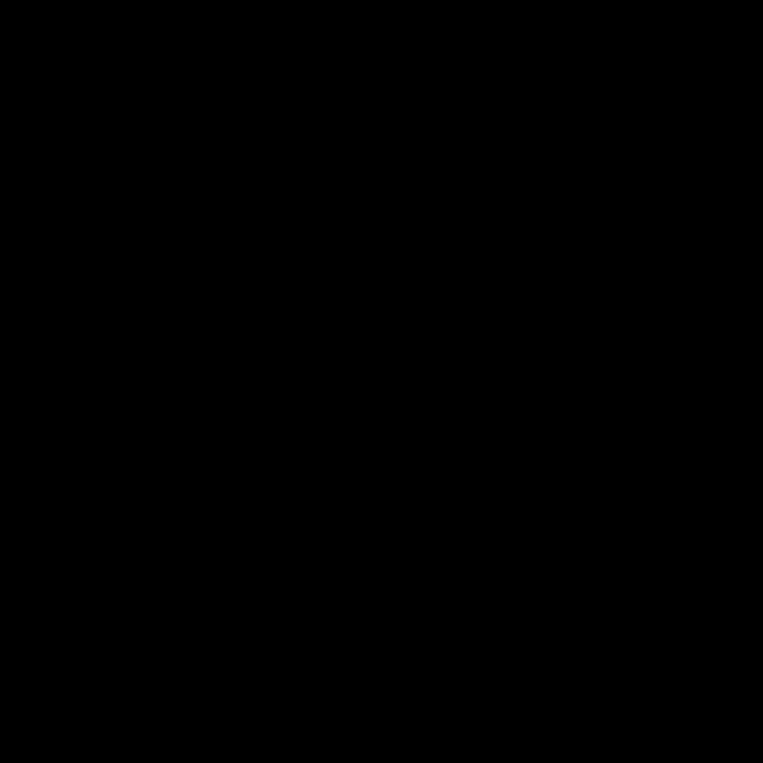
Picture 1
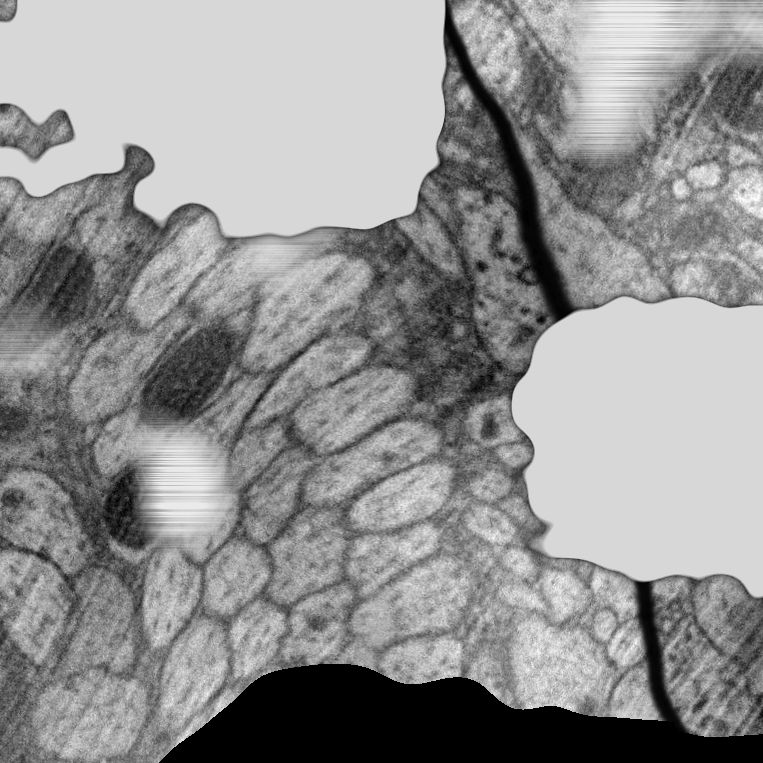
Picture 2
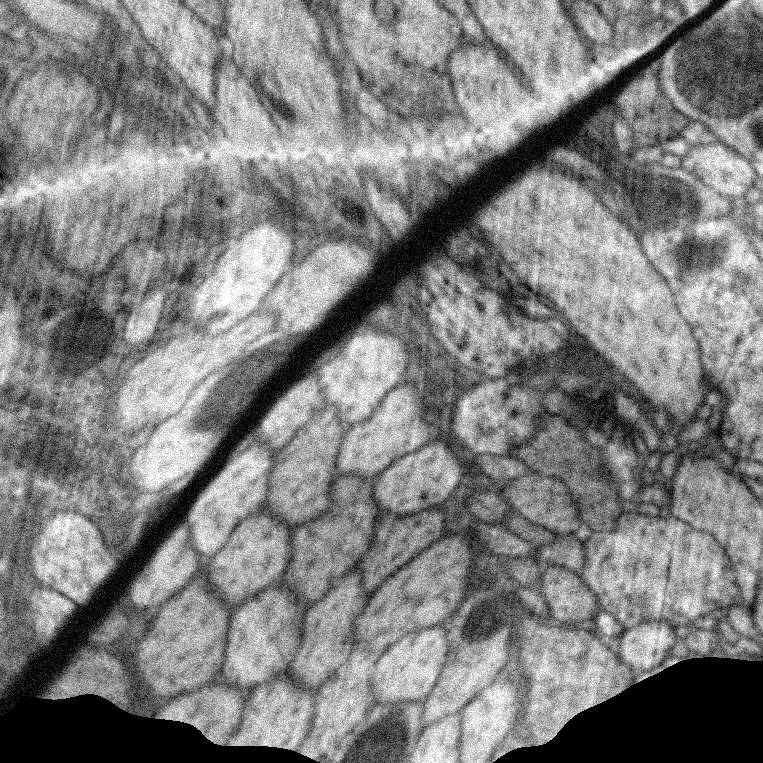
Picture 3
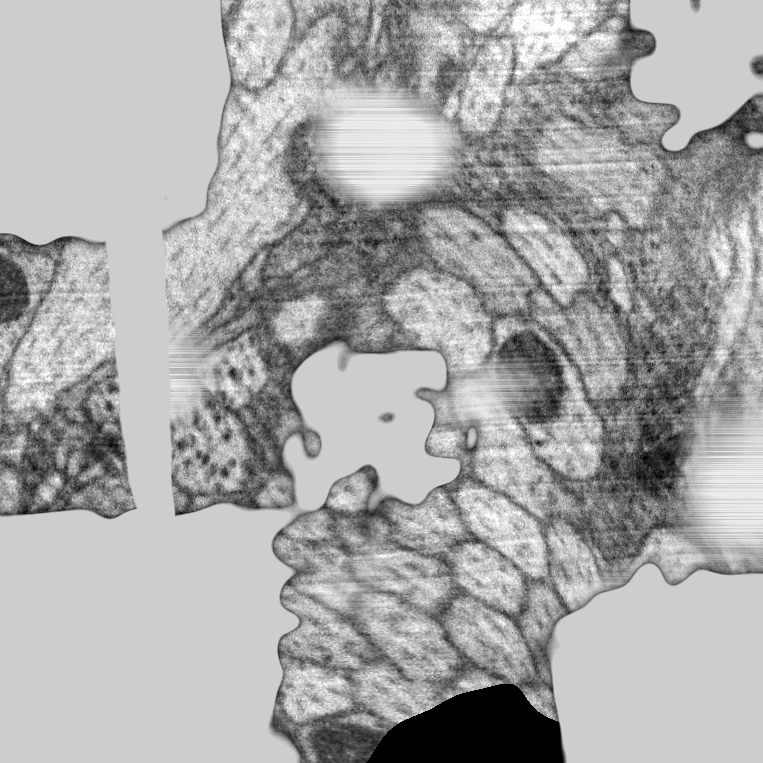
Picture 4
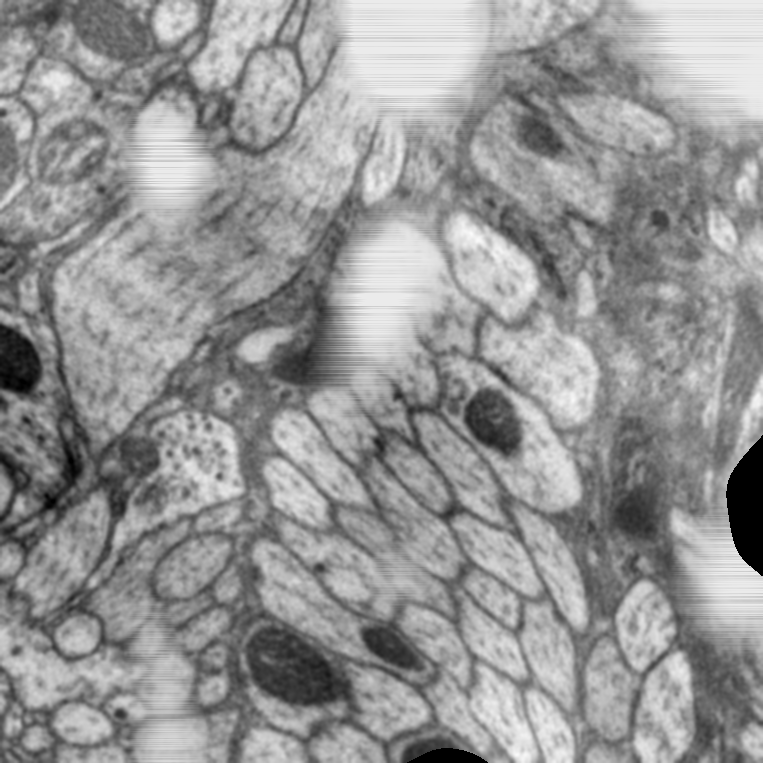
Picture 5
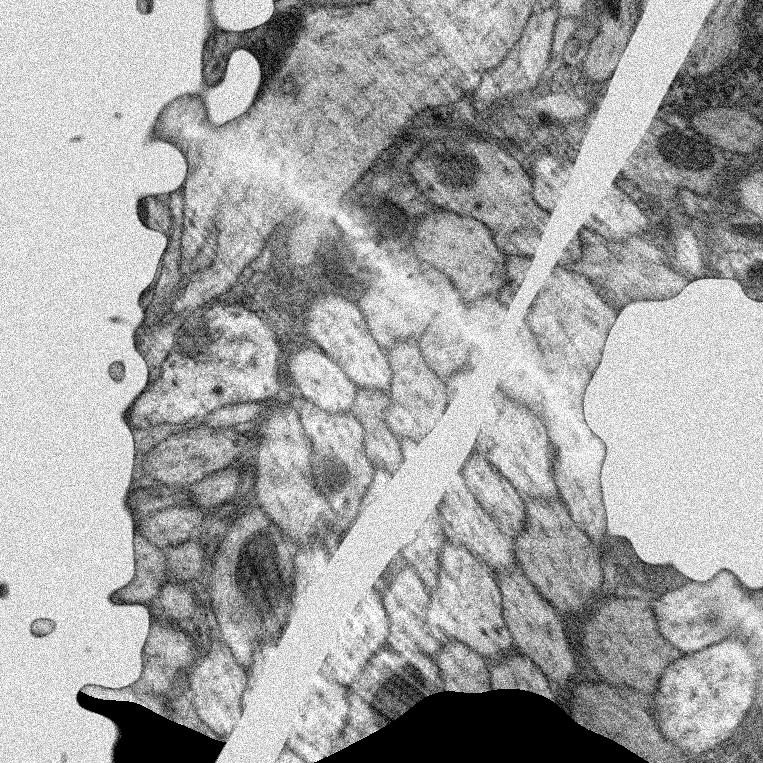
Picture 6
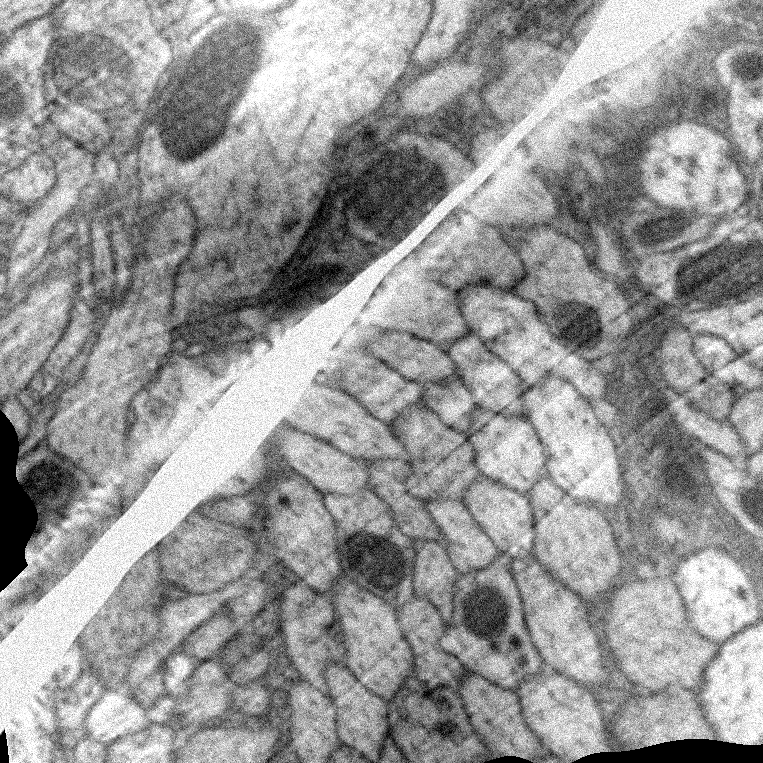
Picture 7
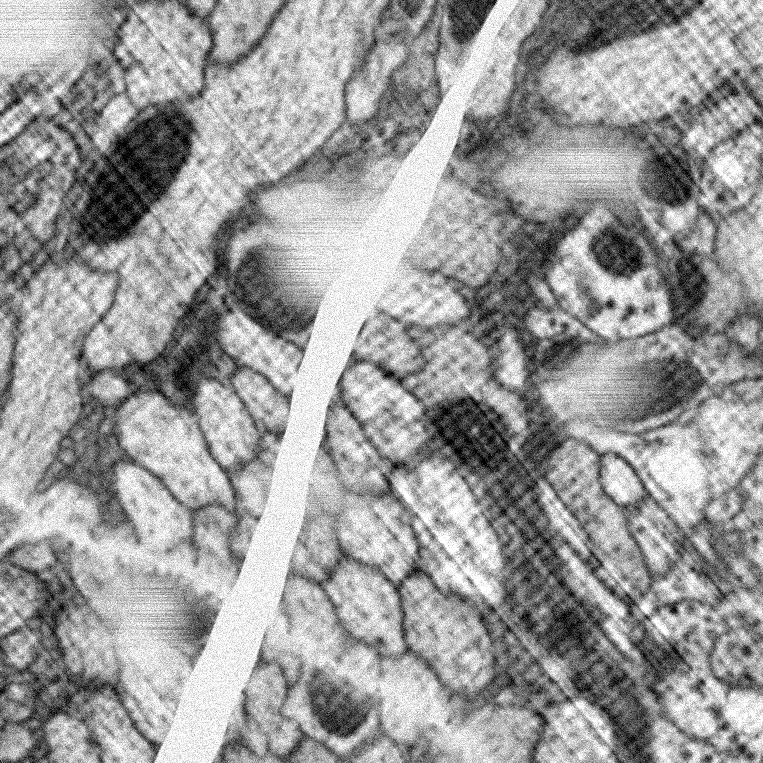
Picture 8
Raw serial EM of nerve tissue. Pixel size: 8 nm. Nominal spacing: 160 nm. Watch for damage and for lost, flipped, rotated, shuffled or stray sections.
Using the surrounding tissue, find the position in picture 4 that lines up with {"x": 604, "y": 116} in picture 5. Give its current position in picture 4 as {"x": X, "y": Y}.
{"x": 611, "y": 104}

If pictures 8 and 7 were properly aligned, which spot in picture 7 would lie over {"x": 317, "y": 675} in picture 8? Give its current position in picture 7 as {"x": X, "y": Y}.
{"x": 458, "y": 592}

